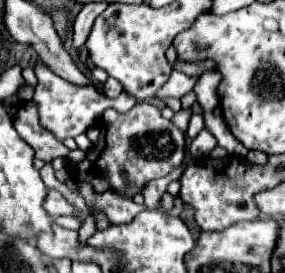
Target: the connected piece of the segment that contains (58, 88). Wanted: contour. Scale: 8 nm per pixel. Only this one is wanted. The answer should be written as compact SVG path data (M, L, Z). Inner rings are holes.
M40 58L34 64L34 72L38 78L38 84L36 84L36 92L34 92L32 100L38 106L42 128L52 132L58 140L76 138L78 134L84 134L92 124L98 122L98 118L102 116L102 112L106 108L114 108L118 112L128 112L136 104L134 96L126 96L126 92L122 92L118 98L108 98L106 94L98 92L92 86L74 86L74 84L62 80L60 76L54 76L54 72L50 72L48 66Z

